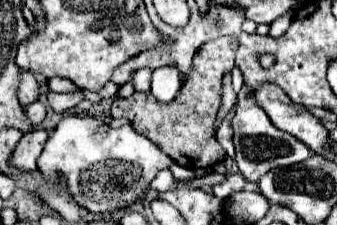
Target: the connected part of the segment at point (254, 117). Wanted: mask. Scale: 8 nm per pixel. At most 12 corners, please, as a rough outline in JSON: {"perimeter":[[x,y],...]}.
{"perimeter":[[237,94],[235,160],[247,182],[313,154]]}

